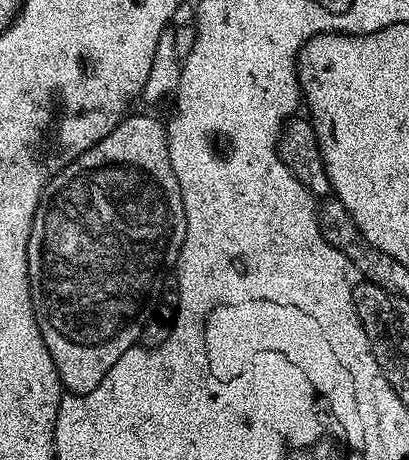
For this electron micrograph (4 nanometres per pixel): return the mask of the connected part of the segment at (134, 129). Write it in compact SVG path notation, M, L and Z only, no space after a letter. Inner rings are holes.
M126 115L125 119L115 126L115 130L111 130L111 134L107 134L95 146L91 146L91 150L75 158L75 162L71 162L62 172L51 178L51 182L43 190L41 201L38 202L35 210L35 218L31 222L31 234L27 242L27 266L29 267L29 289L33 295L33 313L39 330L43 334L43 342L55 362L55 370L61 379L62 389L74 396L82 396L95 390L95 386L103 382L107 370L111 370L111 366L115 366L115 362L123 358L126 350L140 341L143 326L158 303L157 291L161 288L161 275L168 268L170 271L171 266L176 265L185 241L183 198L179 190L179 182L175 178L175 170L171 170L166 125L162 121L160 124L153 116L133 115Z

